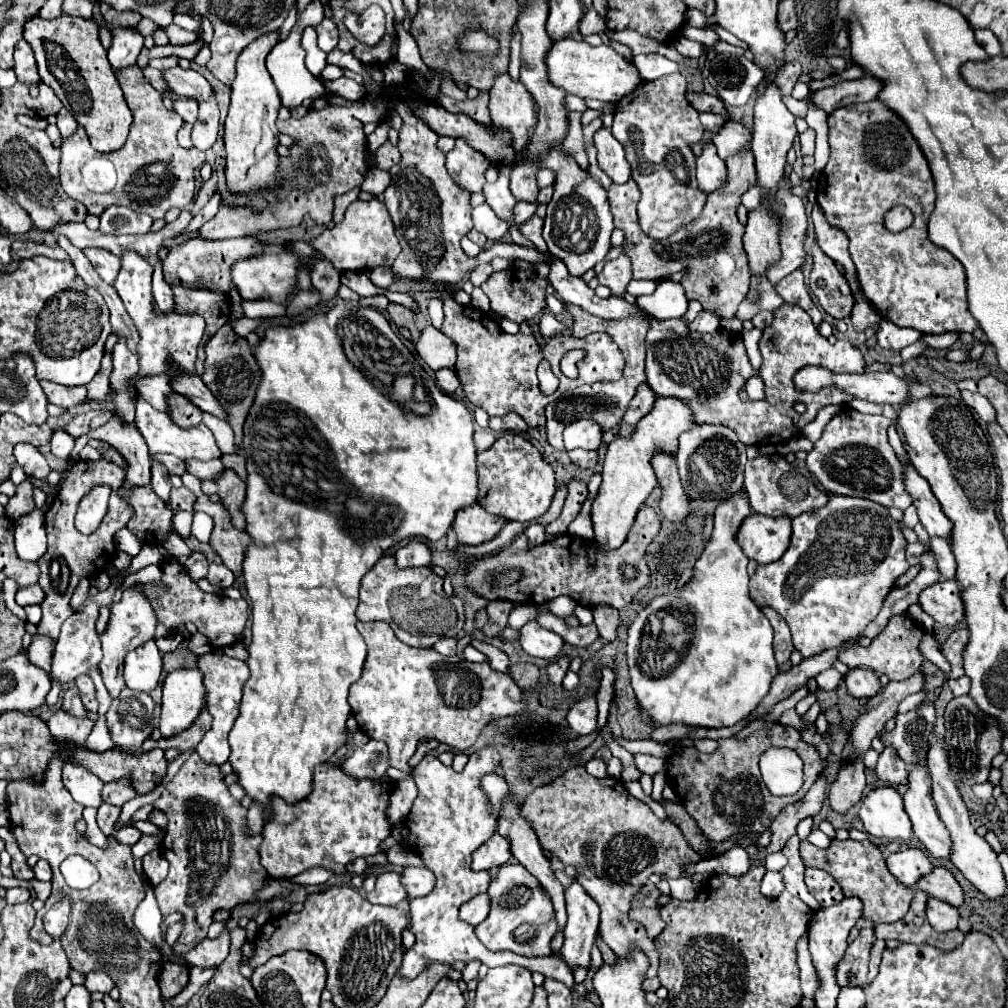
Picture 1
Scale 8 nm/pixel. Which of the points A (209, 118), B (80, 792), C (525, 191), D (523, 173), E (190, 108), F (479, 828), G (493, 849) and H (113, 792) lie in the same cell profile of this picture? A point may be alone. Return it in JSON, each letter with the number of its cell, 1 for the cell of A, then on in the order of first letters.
{"A":1,"B":2,"C":3,"D":3,"E":4,"F":5,"G":6,"H":7}

